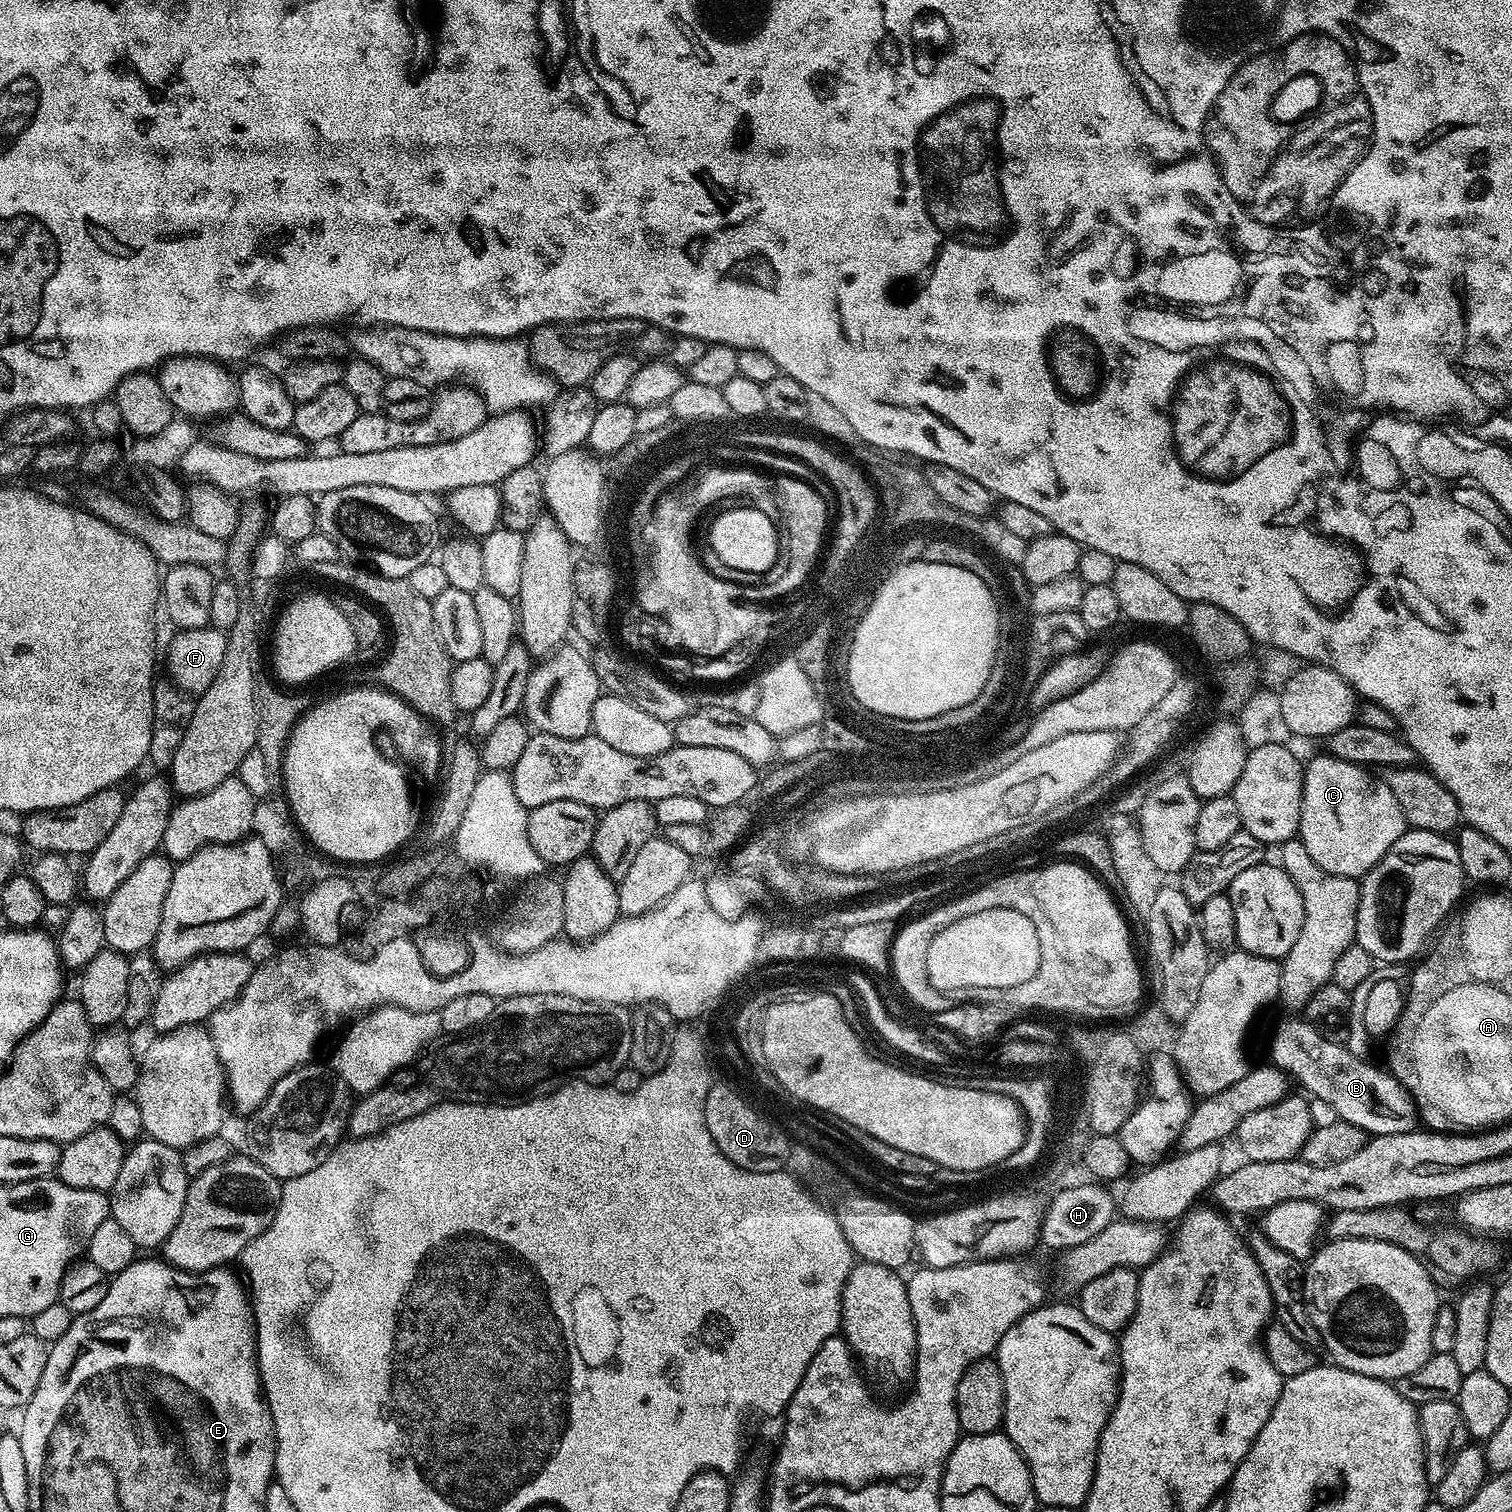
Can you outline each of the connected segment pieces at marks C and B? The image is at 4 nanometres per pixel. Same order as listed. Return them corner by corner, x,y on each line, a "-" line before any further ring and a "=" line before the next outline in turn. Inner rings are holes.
1317,754
1303,765
1304,789
1300,803
1300,830
1298,838
1306,846
1306,854
1330,874
1362,878
1402,838
1406,831
1402,806
1390,794
1390,786
1379,775
1360,768
1331,754
=
1303,1018
1284,1020
1272,1036
1270,1060
1295,1083
1297,1080
1309,1097
1322,1098
1322,1102
1334,1106
1339,1119
1365,1134
1385,1136
1417,1131
1416,1103
1402,1083
1390,1071
1359,1060
1350,1049
1342,1045
1335,1040
1327,1040
1314,1025

